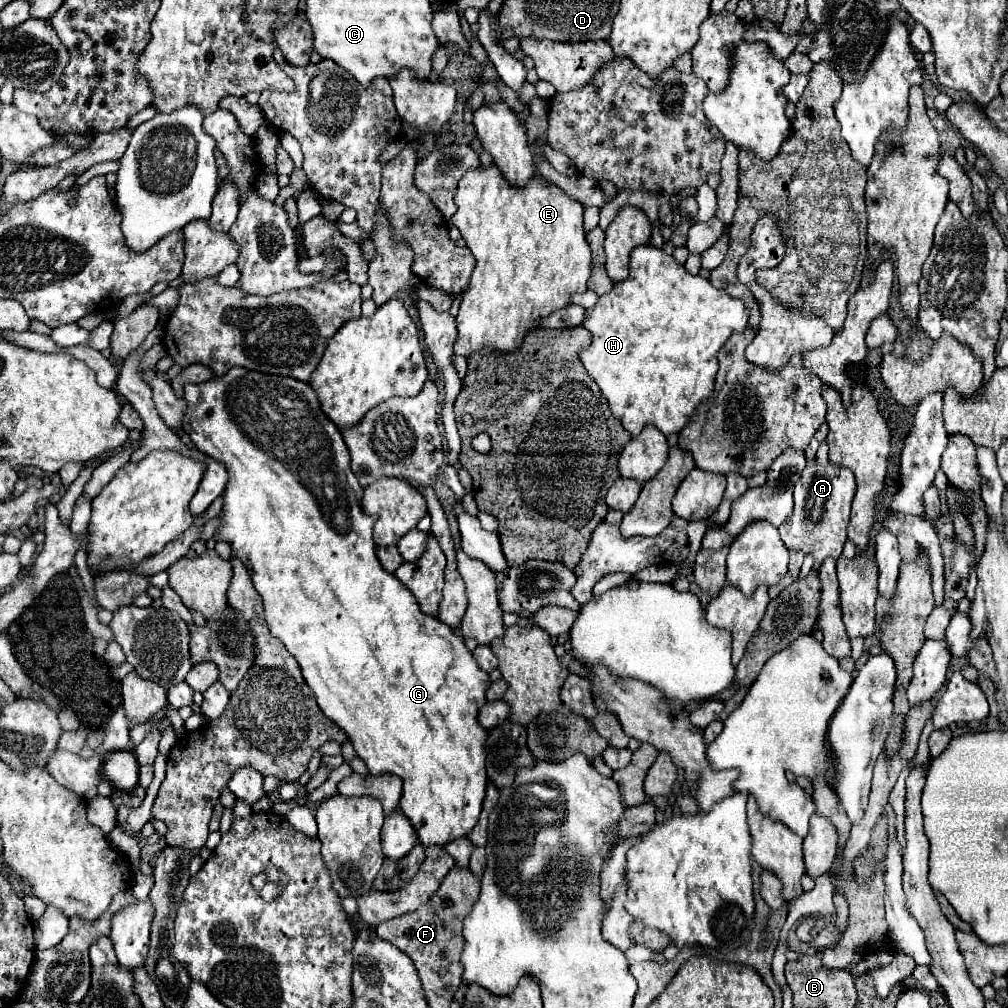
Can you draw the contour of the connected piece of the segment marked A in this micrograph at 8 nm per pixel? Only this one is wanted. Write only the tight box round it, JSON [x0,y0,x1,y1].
[780,461,856,561]

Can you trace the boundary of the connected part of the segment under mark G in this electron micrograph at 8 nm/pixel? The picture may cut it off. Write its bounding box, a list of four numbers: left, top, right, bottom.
[184,367,490,847]

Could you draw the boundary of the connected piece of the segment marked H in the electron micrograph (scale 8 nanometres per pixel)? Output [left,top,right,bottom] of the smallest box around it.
[580,245,750,437]

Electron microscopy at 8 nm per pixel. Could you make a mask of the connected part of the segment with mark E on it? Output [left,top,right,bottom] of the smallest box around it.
[450,163,590,357]

